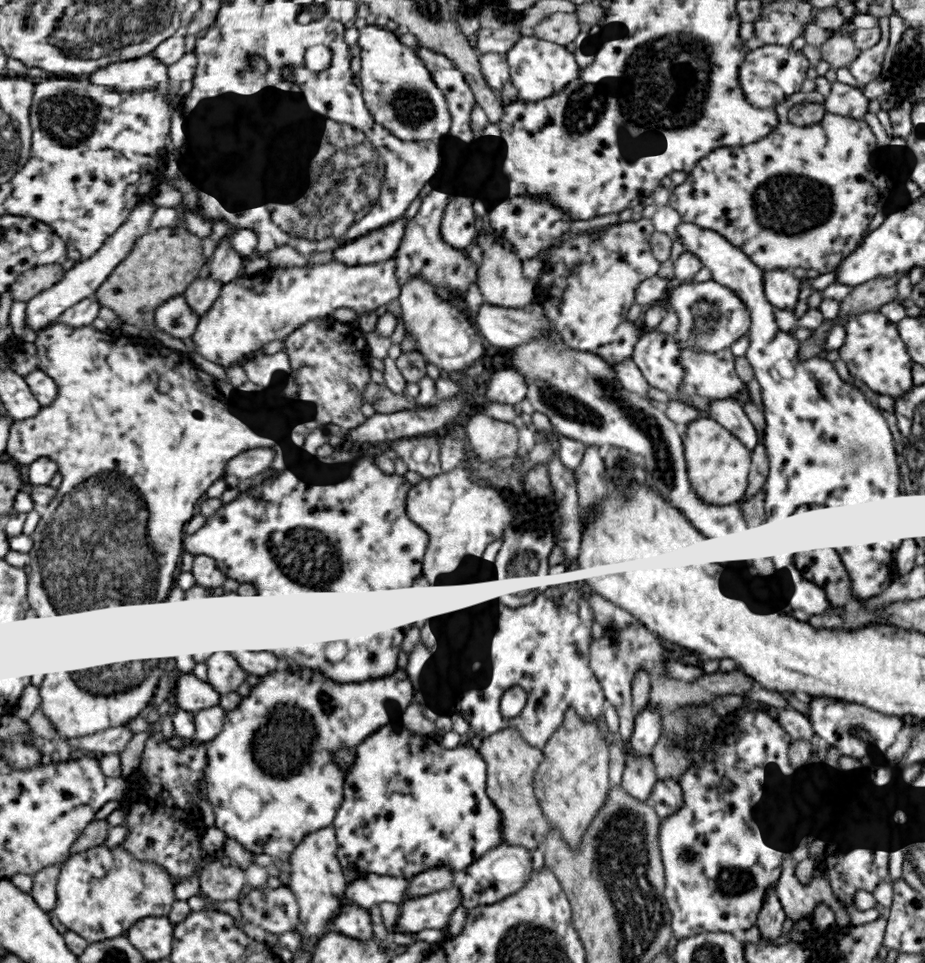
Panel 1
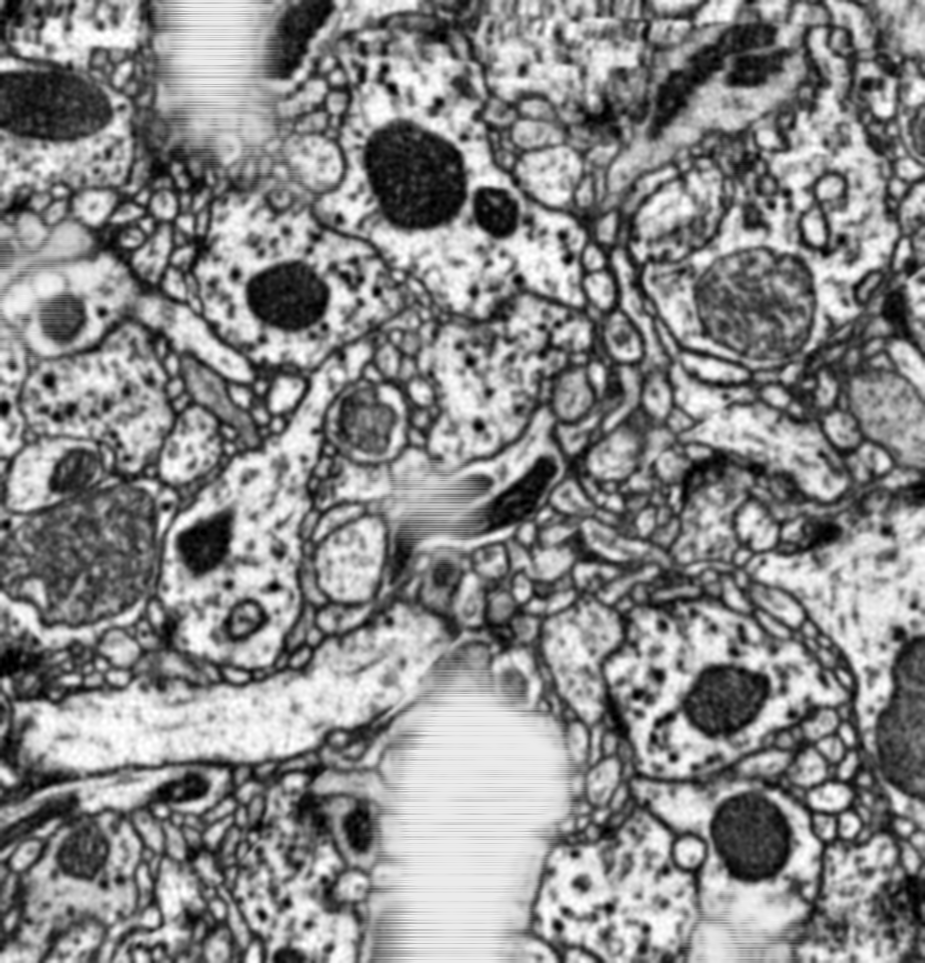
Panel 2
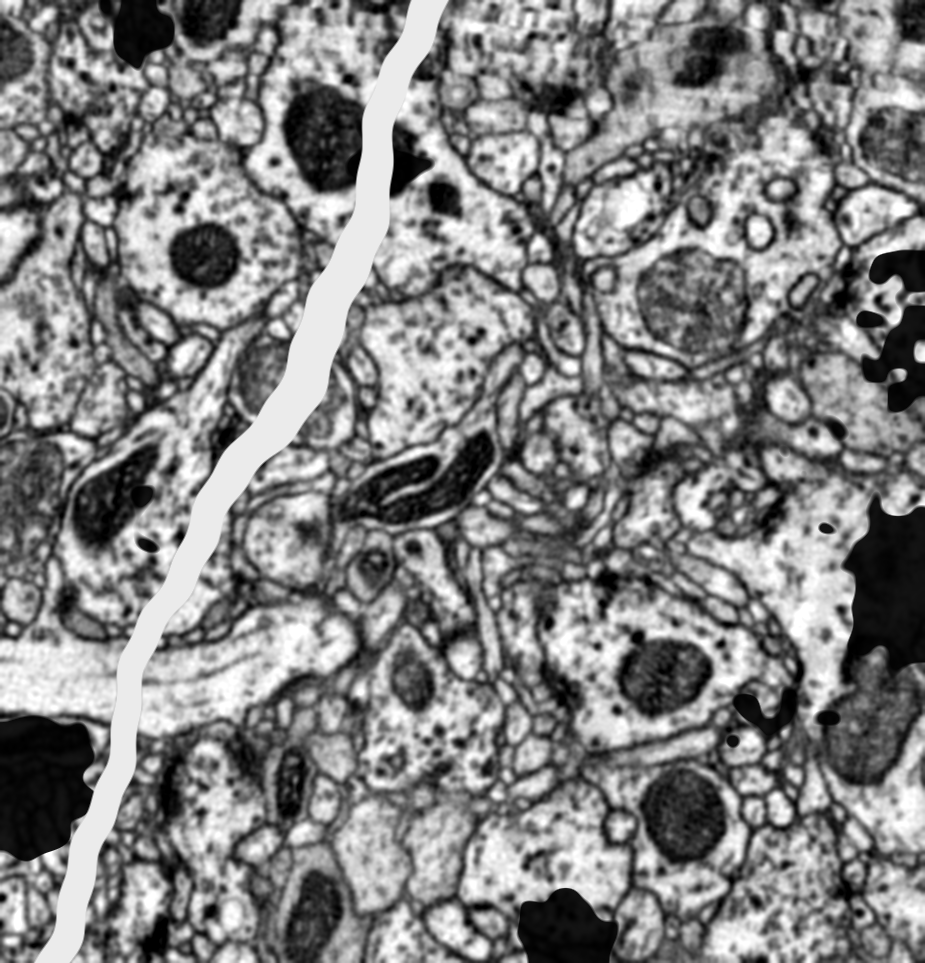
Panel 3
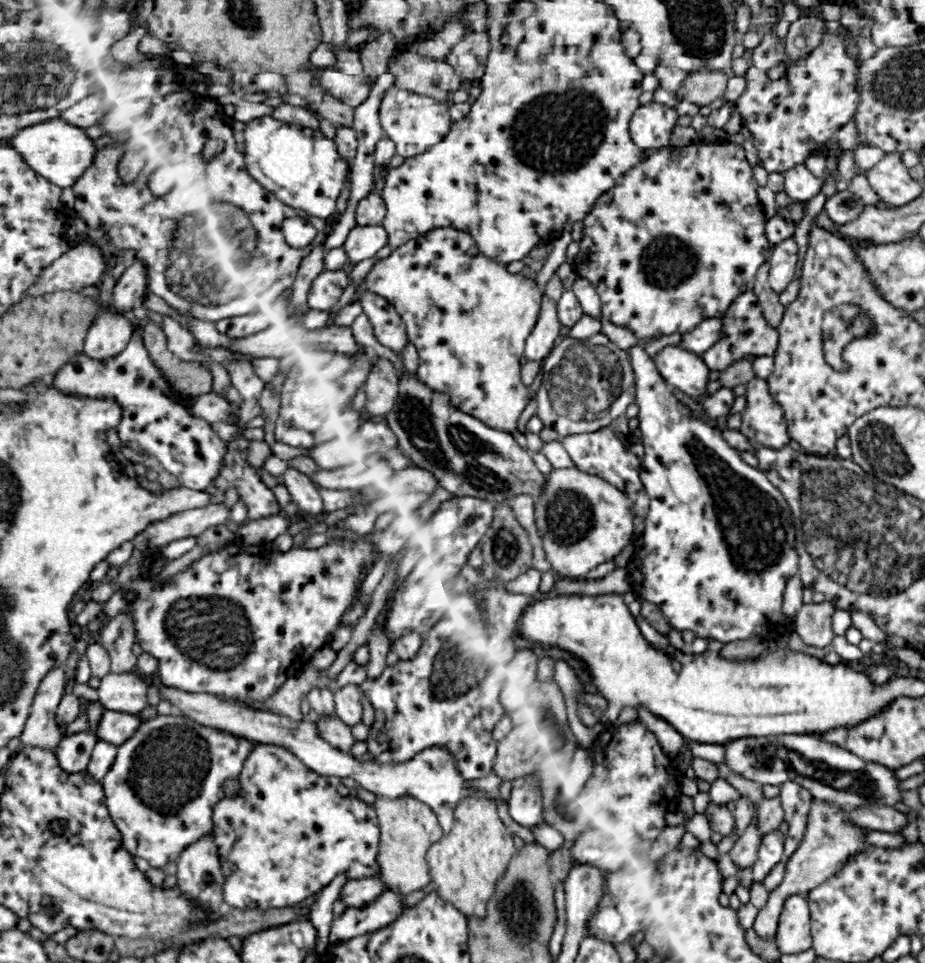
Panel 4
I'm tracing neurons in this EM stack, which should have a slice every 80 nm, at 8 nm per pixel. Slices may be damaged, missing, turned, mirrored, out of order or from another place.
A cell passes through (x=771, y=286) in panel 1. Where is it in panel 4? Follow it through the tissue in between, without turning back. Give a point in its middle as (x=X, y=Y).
(x=681, y=371)

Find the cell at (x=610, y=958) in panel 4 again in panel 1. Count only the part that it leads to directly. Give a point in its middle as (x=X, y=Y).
(x=713, y=962)

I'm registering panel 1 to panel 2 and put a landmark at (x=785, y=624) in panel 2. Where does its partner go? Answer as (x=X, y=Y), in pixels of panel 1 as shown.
(x=253, y=478)

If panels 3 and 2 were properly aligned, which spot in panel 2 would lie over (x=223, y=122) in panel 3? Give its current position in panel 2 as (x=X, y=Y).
(x=299, y=164)

